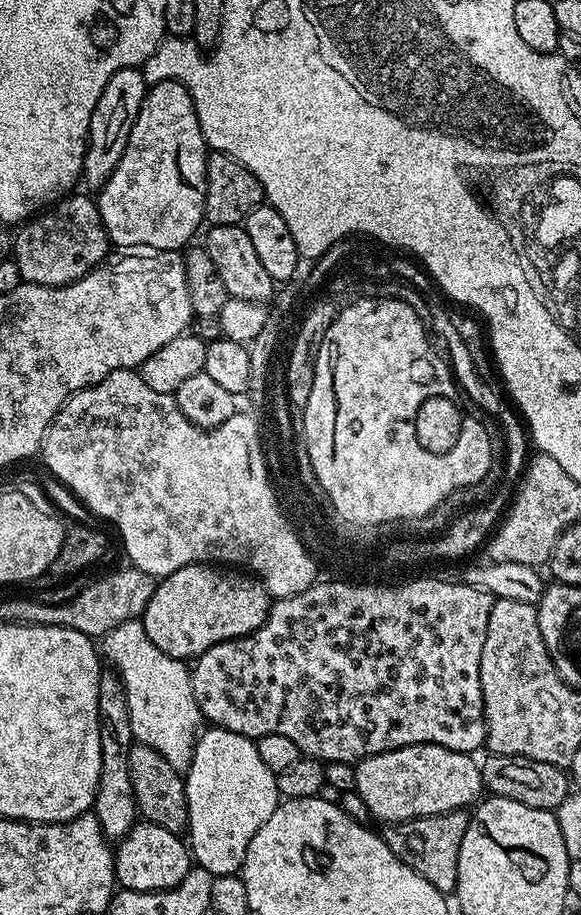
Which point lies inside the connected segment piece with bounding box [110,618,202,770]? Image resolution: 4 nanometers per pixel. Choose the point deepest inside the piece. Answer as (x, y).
(164, 715)

